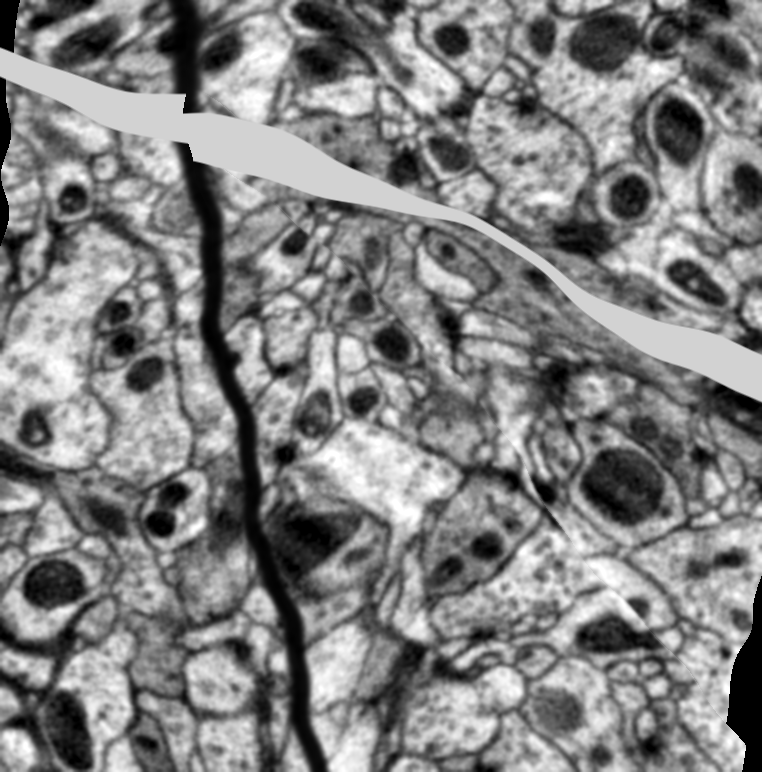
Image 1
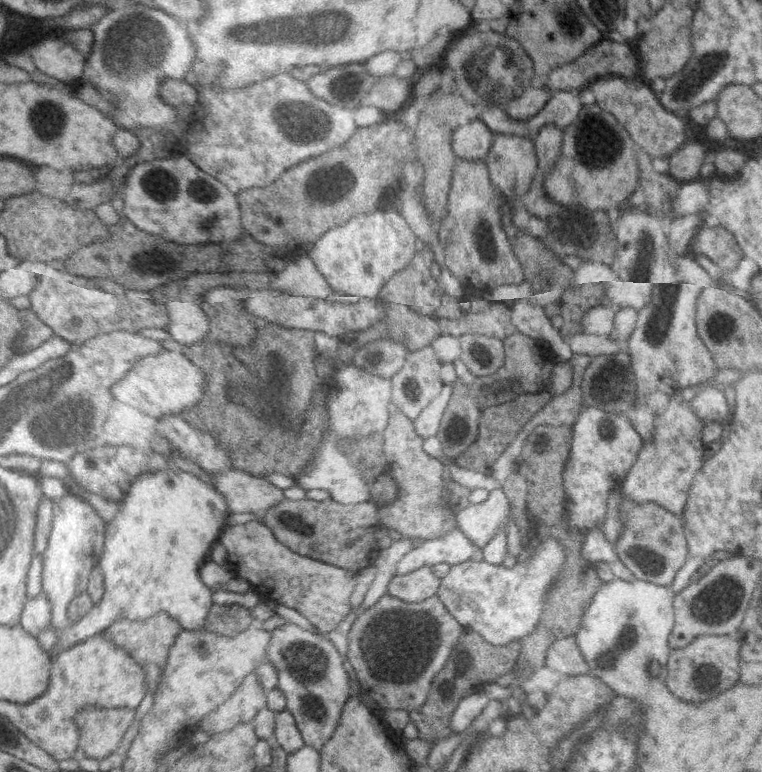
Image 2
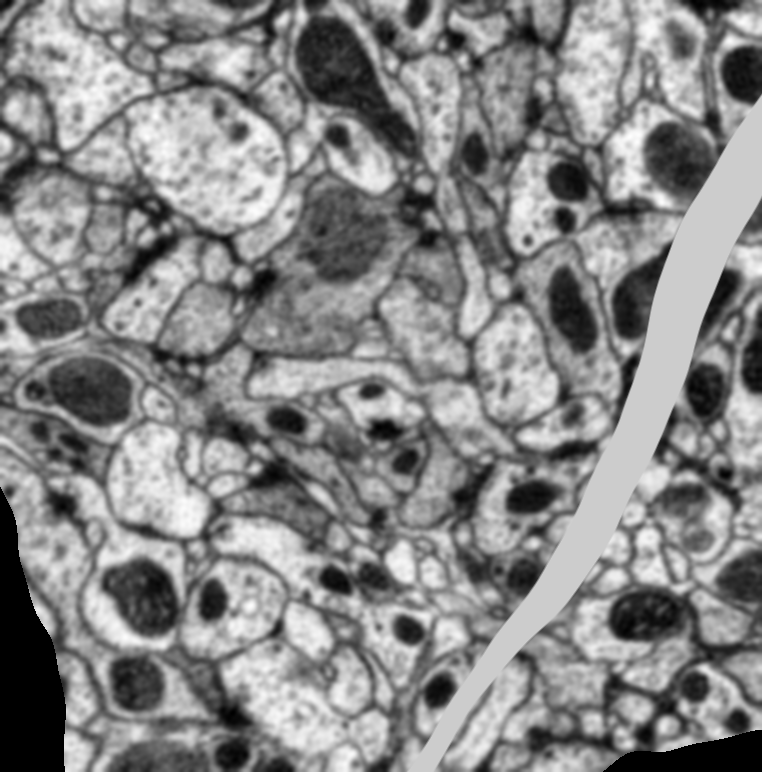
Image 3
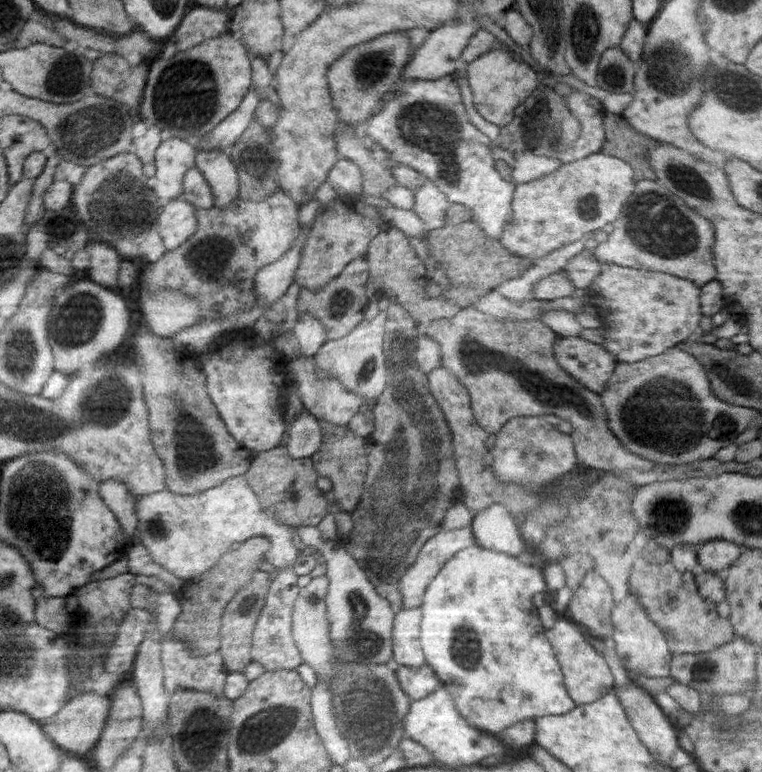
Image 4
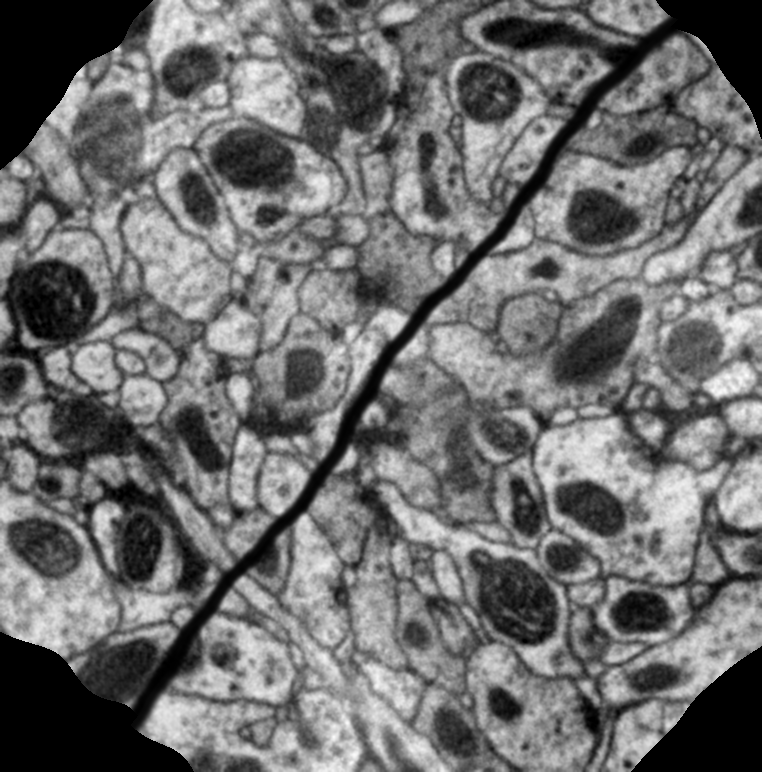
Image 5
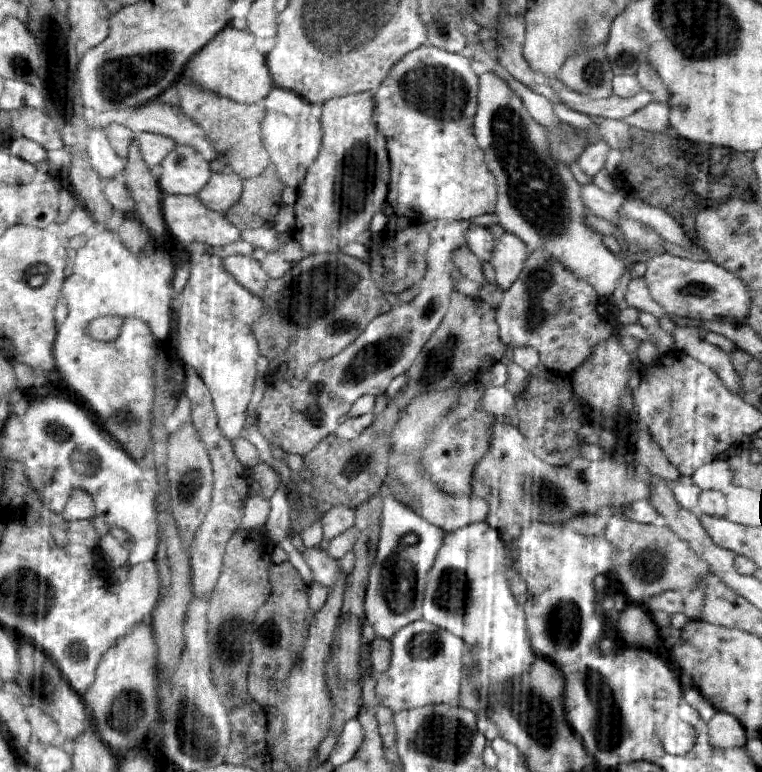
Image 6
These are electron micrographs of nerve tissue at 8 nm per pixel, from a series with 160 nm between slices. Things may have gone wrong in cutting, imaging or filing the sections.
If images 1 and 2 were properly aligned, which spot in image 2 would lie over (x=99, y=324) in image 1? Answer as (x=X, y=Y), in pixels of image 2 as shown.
(x=348, y=49)

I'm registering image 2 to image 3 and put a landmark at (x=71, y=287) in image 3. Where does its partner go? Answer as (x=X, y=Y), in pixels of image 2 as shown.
(x=284, y=646)

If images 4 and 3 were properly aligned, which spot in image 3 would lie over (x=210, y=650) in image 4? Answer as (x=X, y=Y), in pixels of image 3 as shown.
(x=480, y=77)

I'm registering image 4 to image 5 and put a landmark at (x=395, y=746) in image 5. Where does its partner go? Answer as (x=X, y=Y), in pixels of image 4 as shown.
(x=155, y=680)

